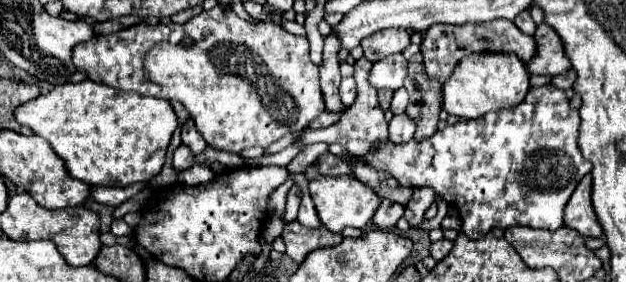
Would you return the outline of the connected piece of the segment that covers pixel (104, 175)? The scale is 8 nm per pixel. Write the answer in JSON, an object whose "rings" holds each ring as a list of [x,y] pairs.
{"rings":[[[90,80],[56,86],[50,94],[38,96],[36,100],[18,106],[16,120],[24,126],[30,126],[34,134],[46,138],[52,150],[64,160],[70,176],[90,186],[130,186],[134,182],[152,180],[162,170],[166,162],[166,148],[174,130],[178,128],[178,118],[170,102],[114,90],[112,86],[102,86]]]}

